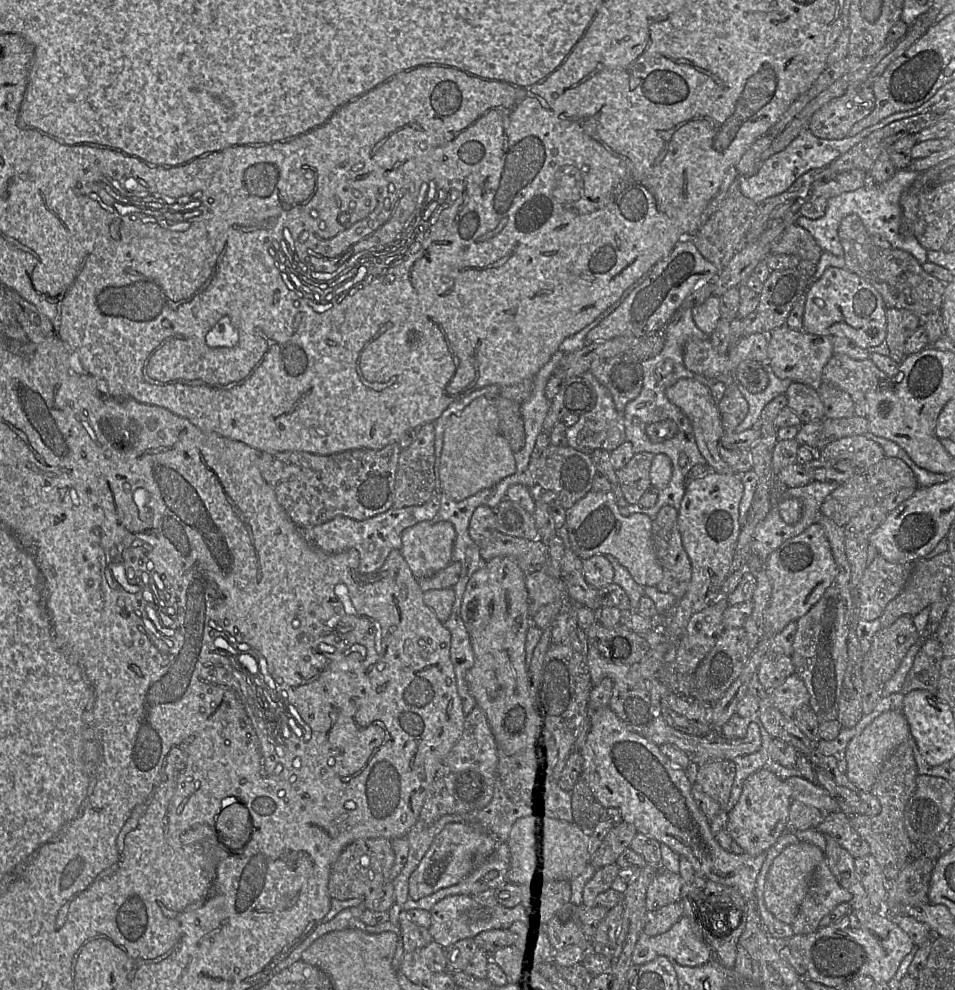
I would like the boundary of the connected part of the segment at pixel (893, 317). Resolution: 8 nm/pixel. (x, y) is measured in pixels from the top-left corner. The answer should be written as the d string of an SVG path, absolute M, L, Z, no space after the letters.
M888 308L888 332L886 343L890 349L890 356L897 363L901 363L908 355L905 346L914 332L922 325L922 318L907 309Z

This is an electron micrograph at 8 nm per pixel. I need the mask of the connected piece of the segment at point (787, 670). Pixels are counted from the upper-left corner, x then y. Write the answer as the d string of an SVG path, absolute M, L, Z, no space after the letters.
M771 651L764 654L757 671L758 680L766 691L781 686L792 674L795 669L791 658Z

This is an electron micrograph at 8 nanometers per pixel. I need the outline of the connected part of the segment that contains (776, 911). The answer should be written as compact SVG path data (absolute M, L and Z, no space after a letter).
M806 842L787 847L774 860L767 876L765 902L778 920L788 925L793 924L808 892L813 872L824 860L824 852L819 847Z

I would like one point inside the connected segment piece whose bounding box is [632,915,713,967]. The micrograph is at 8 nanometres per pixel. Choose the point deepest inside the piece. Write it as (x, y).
(684, 943)

